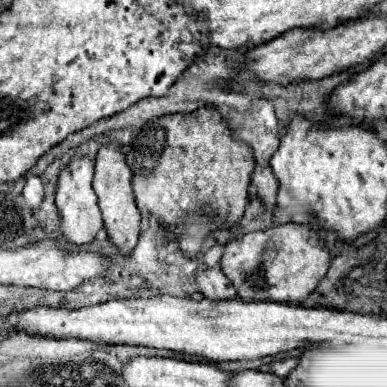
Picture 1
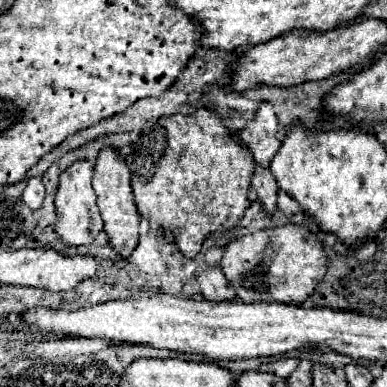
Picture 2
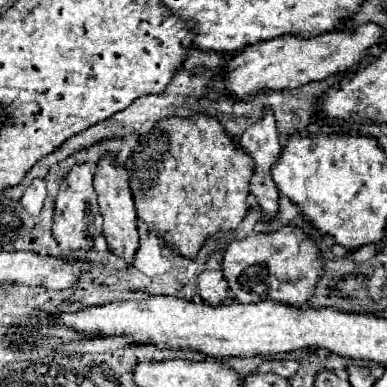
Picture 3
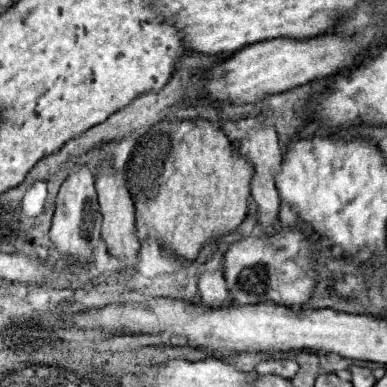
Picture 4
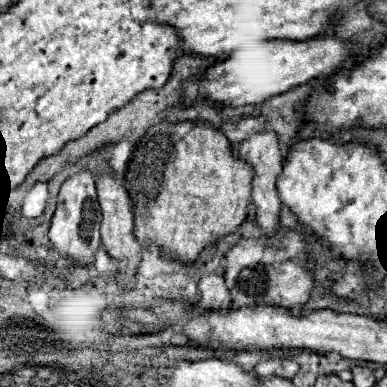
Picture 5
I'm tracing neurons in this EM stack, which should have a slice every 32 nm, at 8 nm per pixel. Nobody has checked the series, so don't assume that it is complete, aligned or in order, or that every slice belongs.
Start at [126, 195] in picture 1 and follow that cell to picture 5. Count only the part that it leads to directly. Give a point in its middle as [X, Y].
[116, 229]

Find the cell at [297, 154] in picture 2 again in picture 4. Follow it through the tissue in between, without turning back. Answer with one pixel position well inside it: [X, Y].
[344, 188]

